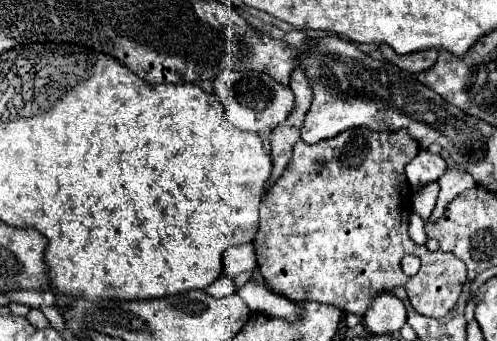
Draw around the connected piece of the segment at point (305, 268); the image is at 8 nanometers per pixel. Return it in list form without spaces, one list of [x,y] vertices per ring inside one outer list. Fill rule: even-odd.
[[[353,128],[353,130],[347,130],[343,134],[337,134],[335,138],[329,138],[329,140],[321,140],[317,144],[295,144],[293,148],[293,156],[285,168],[285,172],[281,174],[281,178],[277,182],[273,182],[273,186],[265,192],[265,196],[261,198],[261,206],[259,206],[259,232],[253,240],[253,246],[255,246],[255,256],[257,256],[257,264],[259,264],[259,270],[263,274],[263,278],[267,280],[267,284],[271,286],[273,292],[277,294],[283,294],[285,298],[293,300],[293,302],[319,302],[319,304],[331,304],[343,312],[351,312],[351,314],[357,314],[357,316],[363,316],[367,306],[369,306],[369,300],[381,292],[381,290],[393,290],[395,286],[405,286],[407,292],[409,292],[409,300],[411,300],[411,306],[423,314],[423,316],[431,316],[431,318],[443,318],[449,314],[449,310],[457,304],[457,298],[461,294],[461,288],[467,280],[467,268],[465,264],[461,264],[461,260],[457,260],[453,254],[445,254],[445,252],[431,252],[427,250],[427,246],[419,246],[419,244],[413,244],[413,240],[409,240],[409,232],[407,232],[407,218],[411,214],[411,190],[409,190],[409,182],[405,178],[405,164],[411,162],[415,156],[419,154],[419,146],[415,140],[411,140],[407,136],[405,130],[399,130],[399,132],[393,132],[393,134],[387,134],[387,132],[371,132],[371,130],[365,130],[365,128]],[[317,160],[323,160],[325,164],[321,168],[317,168]],[[405,254],[411,254],[411,256],[419,256],[421,258],[421,270],[419,274],[415,274],[415,278],[409,278],[403,274],[401,270],[401,258]]]

